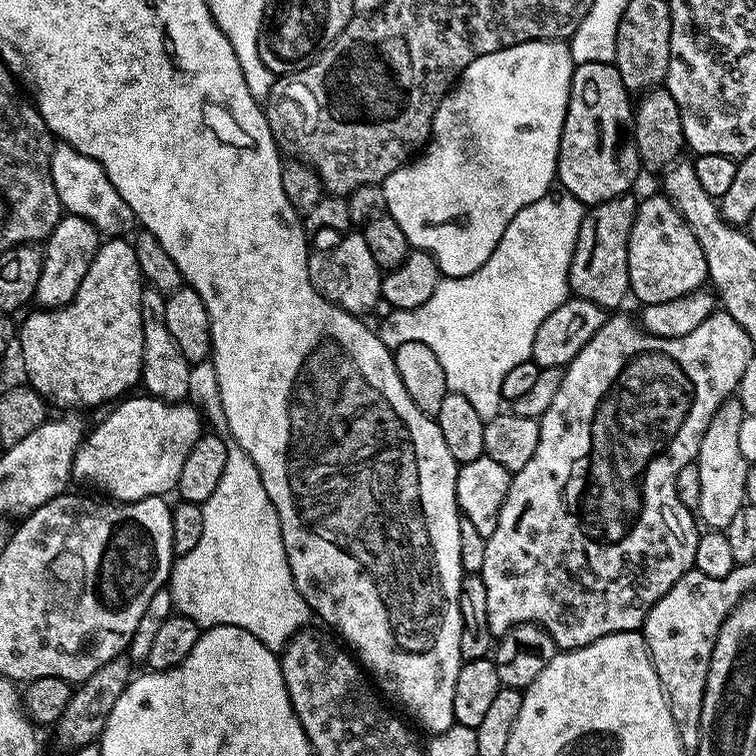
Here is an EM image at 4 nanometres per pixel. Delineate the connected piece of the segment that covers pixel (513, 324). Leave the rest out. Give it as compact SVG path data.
M549 190L542 198L538 198L538 202L530 202L530 206L522 206L522 210L518 210L518 214L514 214L514 218L510 218L510 226L506 226L506 234L502 234L494 254L490 254L490 258L486 258L486 262L482 262L482 266L478 270L474 270L474 274L441 278L434 294L430 294L430 298L426 298L426 302L422 302L420 308L398 308L389 311L387 313L389 316L381 322L380 328L378 327L381 342L394 350L398 346L402 346L402 342L421 340L424 345L436 349L438 362L442 362L442 370L446 370L448 391L462 394L462 398L470 401L470 406L474 406L474 410L478 410L478 414L483 420L486 422L491 420L493 415L499 413L502 408L500 398L502 378L506 378L507 372L514 370L514 366L522 366L522 362L531 360L534 334L538 334L538 326L542 326L542 322L546 322L546 318L550 318L550 314L554 314L554 310L558 310L558 306L562 306L565 300L569 299L568 271L574 254L574 246L578 242L578 230L582 230L582 218L585 211L586 206L582 201L574 198L574 194L563 190Z

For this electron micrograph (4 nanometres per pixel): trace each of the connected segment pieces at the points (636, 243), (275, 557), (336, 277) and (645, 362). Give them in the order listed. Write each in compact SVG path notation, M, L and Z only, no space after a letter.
M663 194L641 199L636 206L636 217L628 243L628 286L631 295L637 296L641 305L670 302L672 298L682 298L686 294L703 289L707 280L708 267L702 254L702 246L698 246L698 238L694 238L680 211Z
M234 442L229 443L226 450L226 467L222 470L222 479L202 507L202 539L198 541L198 546L194 546L194 550L190 550L190 554L175 557L172 575L166 585L172 595L173 609L179 615L193 620L202 630L223 624L238 626L254 634L254 638L258 638L258 642L268 648L283 649L307 625L304 623L310 617L310 609L294 582L294 574L290 574L280 519L274 502L270 502L270 494L266 494L266 486L262 486L258 466L254 466L254 462L250 462L250 454L246 454L246 450Z
M349 230L339 237L340 240L333 248L325 252L308 253L308 273L310 282L322 298L326 298L334 306L346 310L351 316L363 317L377 303L381 303L380 282L382 269L370 255L370 246L366 246L363 231Z
M723 310L713 312L710 318L706 318L706 322L702 322L702 326L690 330L690 334L682 334L682 338L658 338L654 334L645 332L633 317L632 321L628 316L616 315L620 314L612 314L605 319L603 326L598 330L598 334L594 334L594 338L590 338L590 342L586 342L586 346L582 346L582 350L578 350L575 358L564 368L562 386L558 386L558 394L554 394L554 402L550 402L550 410L546 410L546 414L539 419L538 450L534 450L534 458L530 458L530 462L526 462L526 466L522 466L522 470L518 470L513 475L506 494L506 502L502 502L502 510L498 514L498 526L494 526L494 534L490 534L486 538L486 562L482 562L482 570L478 573L478 576L486 586L486 618L490 622L493 637L503 636L516 624L537 624L539 628L547 630L550 638L554 638L557 649L571 650L592 644L596 640L606 638L615 632L634 632L643 629L646 614L654 606L654 602L658 602L658 598L662 598L662 594L666 594L666 590L670 590L670 586L674 586L674 582L678 582L678 578L682 578L682 574L686 574L695 565L701 533L696 532L698 520L693 509L682 506L682 502L678 498L678 490L676 489L678 470L682 470L682 466L695 461L702 442L702 434L706 434L706 426L710 426L710 418L714 418L714 410L718 410L721 402L729 399L735 393L738 382L742 378L742 373L746 371L746 366L750 363L750 358L754 354L754 345L750 342L750 334L746 334L746 330L742 330L742 326L738 326L738 322L734 322L734 318L730 318L730 314Z

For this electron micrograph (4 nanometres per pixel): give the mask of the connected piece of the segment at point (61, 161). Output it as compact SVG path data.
M57 143L52 149L50 174L54 178L54 190L60 199L60 207L67 215L86 218L86 222L94 225L104 238L124 238L129 235L128 231L133 231L137 223L136 215L130 206L126 206L122 194L114 190L114 182L106 178L106 170L102 170L94 158L86 158L86 154L74 150L66 143Z

